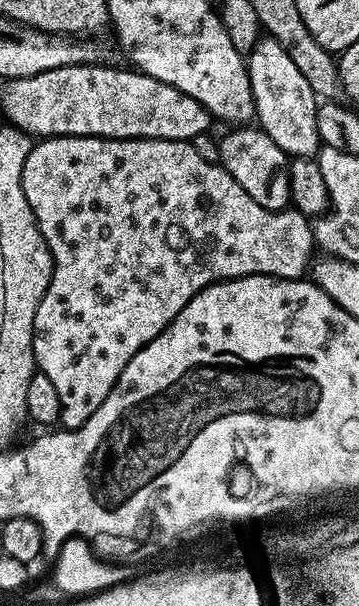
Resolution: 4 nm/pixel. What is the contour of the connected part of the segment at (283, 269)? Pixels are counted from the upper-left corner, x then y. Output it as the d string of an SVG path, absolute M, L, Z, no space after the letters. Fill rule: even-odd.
M66 136L37 141L26 156L26 164L22 168L22 188L34 212L38 228L52 253L52 279L38 304L38 312L34 312L32 351L39 373L45 374L58 392L59 425L65 430L77 430L79 426L86 424L86 420L90 420L90 416L94 416L94 412L98 412L98 404L102 404L102 400L110 396L110 388L114 388L126 364L130 364L130 360L134 360L134 356L143 346L150 344L150 340L154 340L175 320L178 312L182 312L182 308L190 304L195 294L216 282L227 282L230 278L245 278L255 274L271 278L304 278L313 261L313 223L305 214L299 214L295 208L262 208L262 204L257 204L246 193L246 188L242 188L242 184L238 184L238 180L230 176L230 172L226 172L215 161L207 162L194 147L192 142L157 138Z

